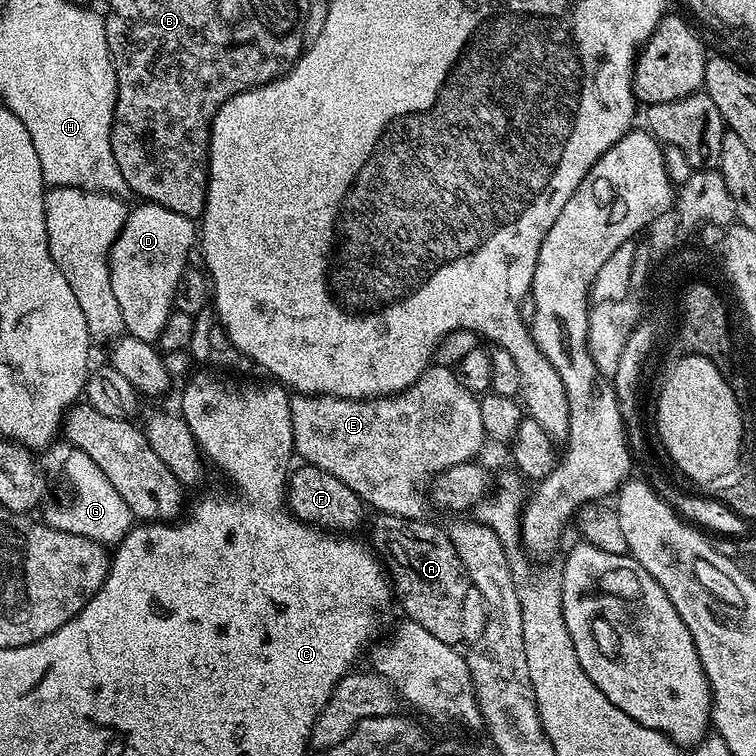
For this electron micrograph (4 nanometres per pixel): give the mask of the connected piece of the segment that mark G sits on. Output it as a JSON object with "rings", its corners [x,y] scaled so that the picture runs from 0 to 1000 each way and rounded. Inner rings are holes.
{"rings":[[[101,594],[91,597],[85,611],[85,630],[95,644],[95,657],[90,667],[74,667],[63,677],[61,692],[66,698],[75,698],[87,706],[107,709],[139,722],[152,722],[173,705],[177,684],[172,669],[161,660],[161,653],[146,643],[146,632],[119,611],[119,603]]]}

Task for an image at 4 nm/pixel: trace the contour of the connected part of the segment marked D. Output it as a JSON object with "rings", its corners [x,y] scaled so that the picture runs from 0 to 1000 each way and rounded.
{"rings":[[[194,267],[181,271],[171,279],[168,294],[143,333],[143,356],[156,410],[161,410],[164,439],[201,455],[216,446],[220,426],[230,411],[235,368],[250,353],[249,332],[255,332],[261,321],[262,296],[241,283],[230,283],[230,278],[220,278],[220,272]]]}

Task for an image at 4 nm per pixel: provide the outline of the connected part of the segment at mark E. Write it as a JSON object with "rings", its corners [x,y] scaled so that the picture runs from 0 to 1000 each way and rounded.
{"rings":[[[575,480],[567,484],[536,519],[525,519],[521,524],[500,524],[496,529],[459,529],[446,524],[403,524],[392,521],[385,525],[385,532],[386,591],[390,602],[401,612],[421,616],[426,622],[431,622],[431,627],[442,627],[442,632],[458,638],[458,643],[463,643],[463,648],[468,648],[468,653],[474,653],[488,673],[499,672],[496,676],[509,683],[532,683],[544,688],[562,687],[561,671],[567,671],[569,667],[566,652],[569,638],[577,634],[577,628],[581,624],[591,624],[595,616],[606,616],[607,614],[628,610],[634,604],[630,602],[639,595],[640,587],[643,589],[643,578],[638,569],[638,542],[635,541],[631,520],[616,516],[616,511],[611,511],[611,505],[606,505],[599,488],[590,484],[579,484]]]}

